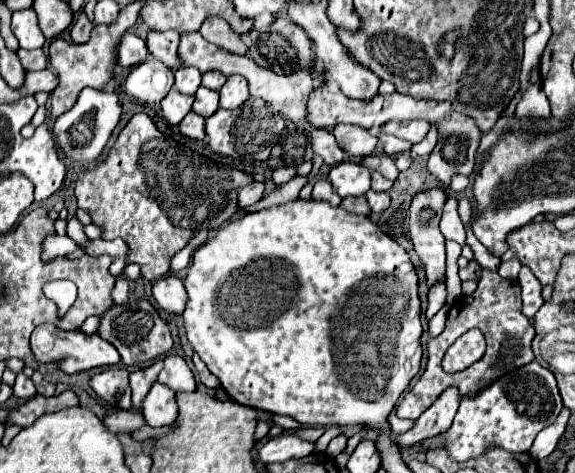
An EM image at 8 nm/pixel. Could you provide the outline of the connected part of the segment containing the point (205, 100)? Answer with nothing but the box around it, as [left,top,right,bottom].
[193,87,219,117]

